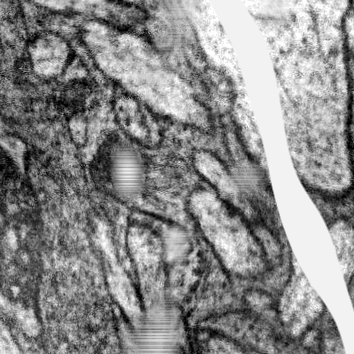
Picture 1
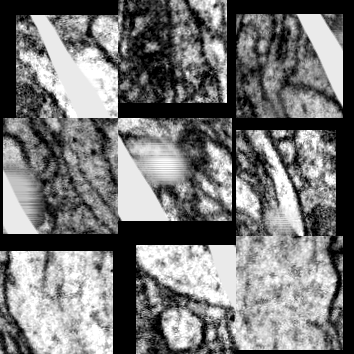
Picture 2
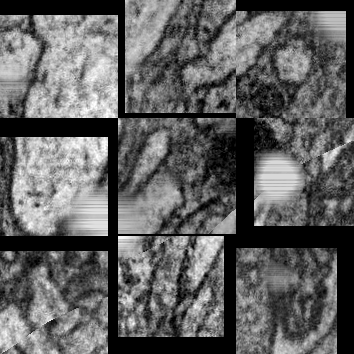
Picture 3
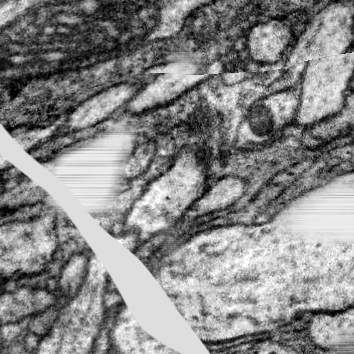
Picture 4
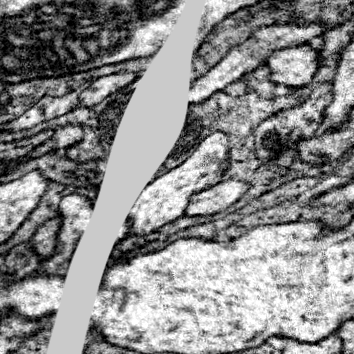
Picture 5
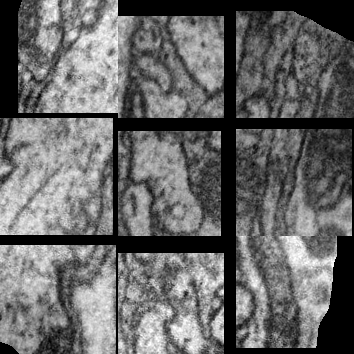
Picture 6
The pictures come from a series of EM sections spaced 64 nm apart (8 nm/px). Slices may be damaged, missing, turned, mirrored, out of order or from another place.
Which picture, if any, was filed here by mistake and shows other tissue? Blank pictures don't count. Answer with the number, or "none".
none

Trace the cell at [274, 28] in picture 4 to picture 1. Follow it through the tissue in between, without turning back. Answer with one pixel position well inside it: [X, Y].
[49, 53]

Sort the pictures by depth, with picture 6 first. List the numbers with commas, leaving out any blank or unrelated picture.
6, 5, 2, 4, 3, 1

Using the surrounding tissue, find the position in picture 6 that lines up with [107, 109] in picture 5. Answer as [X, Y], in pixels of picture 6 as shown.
[250, 172]

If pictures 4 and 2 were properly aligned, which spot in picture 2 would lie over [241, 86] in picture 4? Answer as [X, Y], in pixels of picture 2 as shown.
[302, 141]

